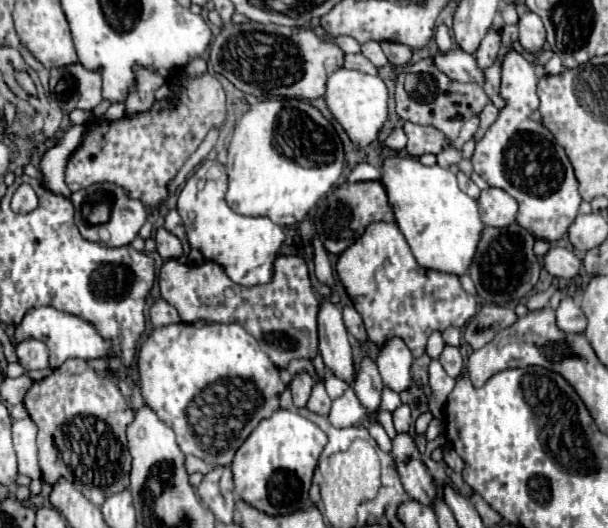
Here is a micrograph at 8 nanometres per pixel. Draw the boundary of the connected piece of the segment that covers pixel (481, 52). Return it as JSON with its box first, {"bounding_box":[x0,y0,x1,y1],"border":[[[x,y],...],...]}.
{"bounding_box":[474,21,502,69],"border":[[[496,21],[490,27],[490,33],[486,33],[486,37],[482,39],[480,47],[474,53],[480,69],[486,69],[486,67],[490,67],[494,63],[498,47],[500,47],[500,35],[502,35],[502,25],[500,25],[500,21]]]}

